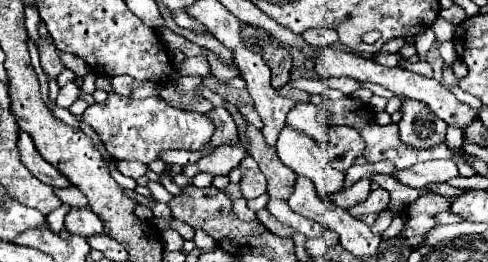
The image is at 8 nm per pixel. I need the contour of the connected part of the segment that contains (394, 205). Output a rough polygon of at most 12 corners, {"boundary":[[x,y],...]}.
{"boundary":[[374,174],[372,182],[390,194],[388,208],[404,210],[418,197],[430,192],[413,188],[389,175]]}

